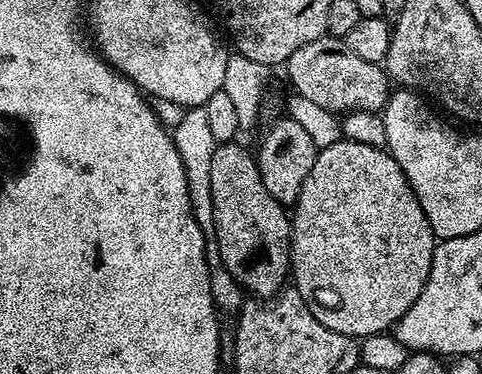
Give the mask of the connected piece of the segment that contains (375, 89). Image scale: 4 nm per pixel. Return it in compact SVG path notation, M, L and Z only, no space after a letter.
M325 35L300 46L289 56L284 70L295 94L337 115L347 111L381 112L392 91L385 68L381 64L361 60L339 36Z

